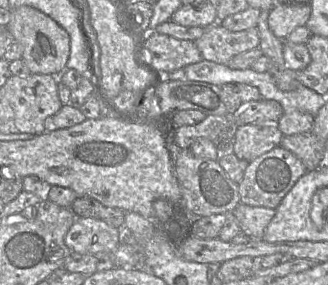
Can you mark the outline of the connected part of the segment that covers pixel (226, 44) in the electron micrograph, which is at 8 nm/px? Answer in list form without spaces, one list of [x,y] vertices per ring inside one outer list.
[[[219,23],[203,27],[205,32],[195,42],[203,59],[226,65],[235,55],[259,47],[256,27],[231,32]]]

